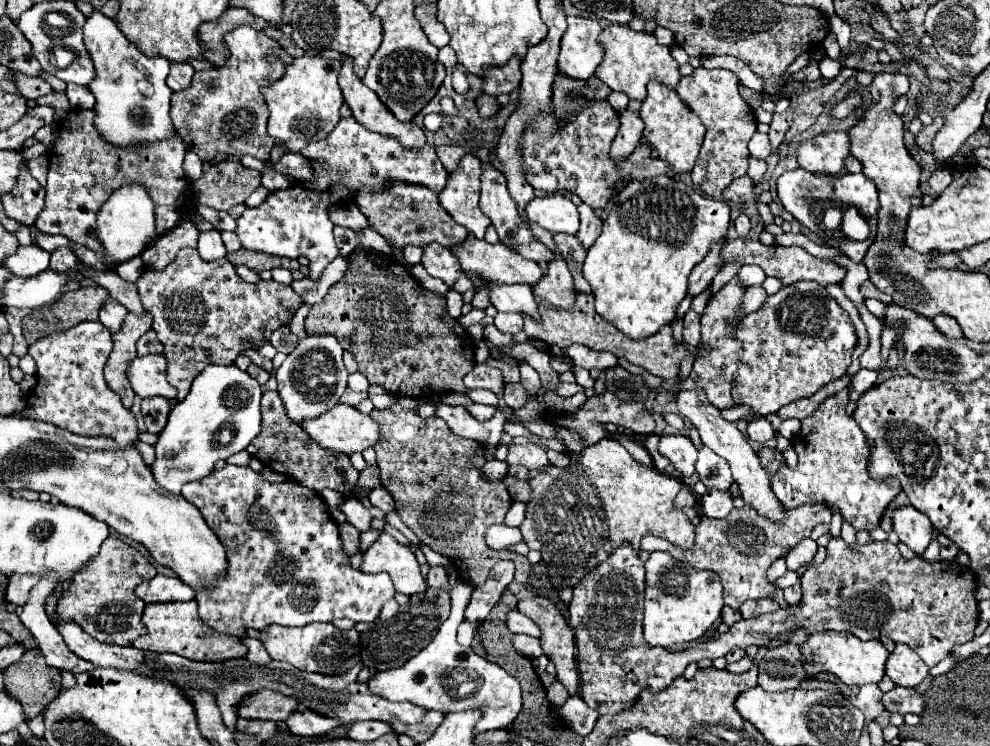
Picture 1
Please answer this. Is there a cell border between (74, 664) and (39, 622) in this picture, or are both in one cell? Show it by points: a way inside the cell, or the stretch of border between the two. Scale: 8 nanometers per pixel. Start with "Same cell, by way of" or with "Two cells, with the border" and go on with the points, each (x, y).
Same cell, by way of (65, 660)

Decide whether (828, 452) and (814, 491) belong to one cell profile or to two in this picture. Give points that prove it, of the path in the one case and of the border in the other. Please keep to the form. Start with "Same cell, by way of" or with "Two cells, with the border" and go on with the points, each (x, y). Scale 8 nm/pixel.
Same cell, by way of (816, 471)

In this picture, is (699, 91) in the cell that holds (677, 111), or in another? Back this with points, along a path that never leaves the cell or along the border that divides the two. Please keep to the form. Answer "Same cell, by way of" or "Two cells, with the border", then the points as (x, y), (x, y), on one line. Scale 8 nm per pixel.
Two cells, with the border (676, 89), (679, 97), (689, 106), (689, 109), (692, 109), (697, 114), (697, 117), (706, 127), (705, 138), (701, 145), (699, 156), (690, 173)

